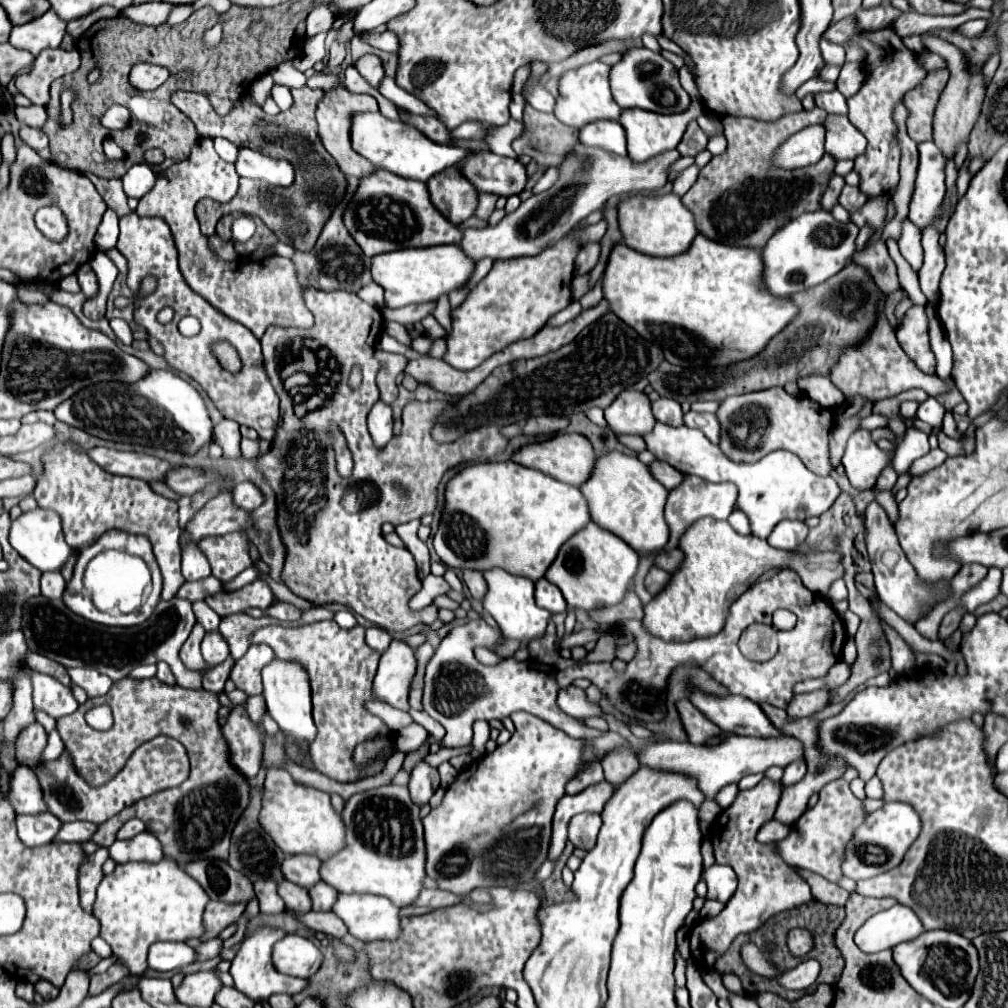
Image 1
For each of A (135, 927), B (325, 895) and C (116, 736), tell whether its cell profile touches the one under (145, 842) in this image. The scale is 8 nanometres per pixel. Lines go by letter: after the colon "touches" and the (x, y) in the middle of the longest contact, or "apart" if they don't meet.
A: touches (141, 861)
B: apart
C: touches (157, 840)

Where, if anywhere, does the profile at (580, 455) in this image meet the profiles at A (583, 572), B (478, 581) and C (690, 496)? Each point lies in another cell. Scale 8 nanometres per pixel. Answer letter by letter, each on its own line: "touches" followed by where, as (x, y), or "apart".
A: apart
B: apart
C: apart

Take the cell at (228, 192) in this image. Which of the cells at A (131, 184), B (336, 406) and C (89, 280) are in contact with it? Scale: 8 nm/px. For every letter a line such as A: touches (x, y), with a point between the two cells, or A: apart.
A: touches (152, 187)
B: touches (294, 327)
C: apart

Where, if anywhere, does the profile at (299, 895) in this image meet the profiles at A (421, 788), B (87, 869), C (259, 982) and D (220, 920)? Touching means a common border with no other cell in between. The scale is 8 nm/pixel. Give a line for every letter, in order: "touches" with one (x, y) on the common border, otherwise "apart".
A: apart
B: apart
C: apart
D: apart

